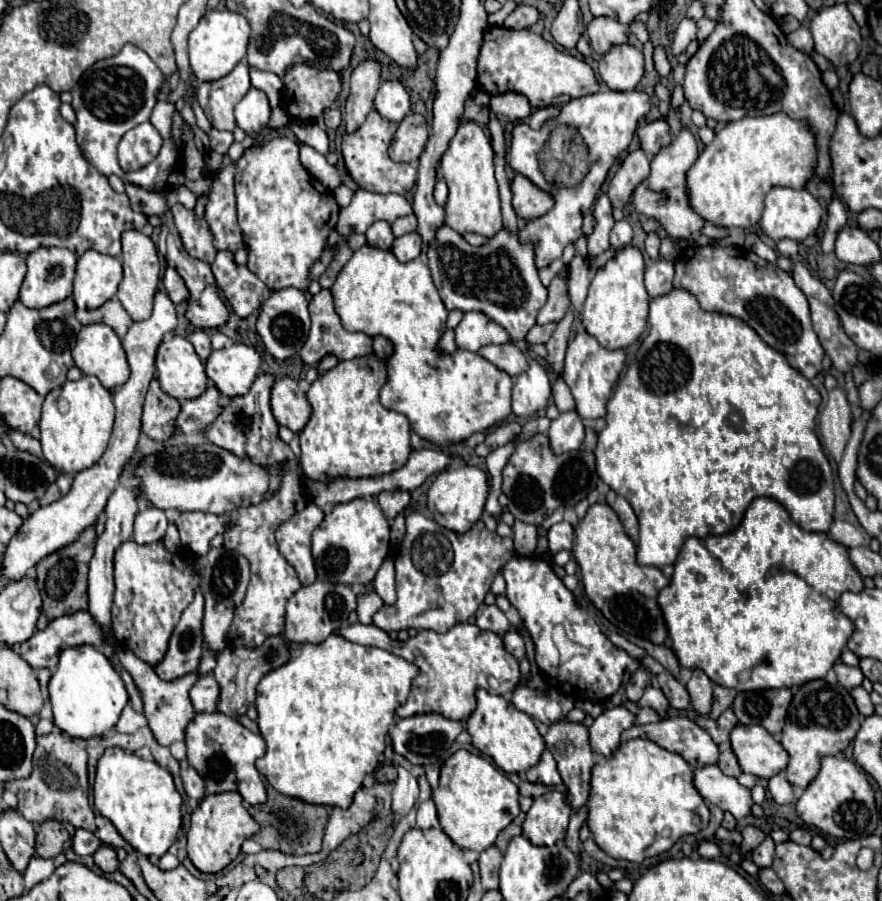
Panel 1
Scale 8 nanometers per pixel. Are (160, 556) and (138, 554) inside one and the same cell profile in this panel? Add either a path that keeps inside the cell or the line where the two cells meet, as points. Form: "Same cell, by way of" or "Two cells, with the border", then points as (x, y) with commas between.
Same cell, by way of (149, 554)

